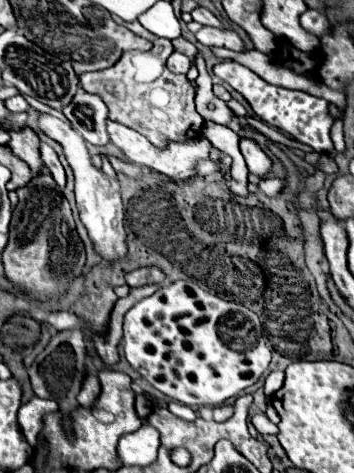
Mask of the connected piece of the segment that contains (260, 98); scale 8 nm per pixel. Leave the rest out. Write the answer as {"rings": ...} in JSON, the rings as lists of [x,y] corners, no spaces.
{"rings":[[[224,60],[222,64],[216,64],[213,67],[213,73],[220,80],[228,82],[238,94],[242,94],[248,100],[248,104],[252,106],[252,110],[256,112],[256,116],[260,120],[264,120],[266,124],[280,128],[280,130],[286,130],[296,140],[312,146],[318,154],[330,154],[334,150],[334,144],[330,140],[330,128],[332,128],[334,120],[328,114],[326,100],[314,98],[306,92],[272,86],[272,84],[264,82],[260,76],[256,76],[254,72],[250,72],[246,66],[240,66],[238,62],[232,62],[232,60]]]}

